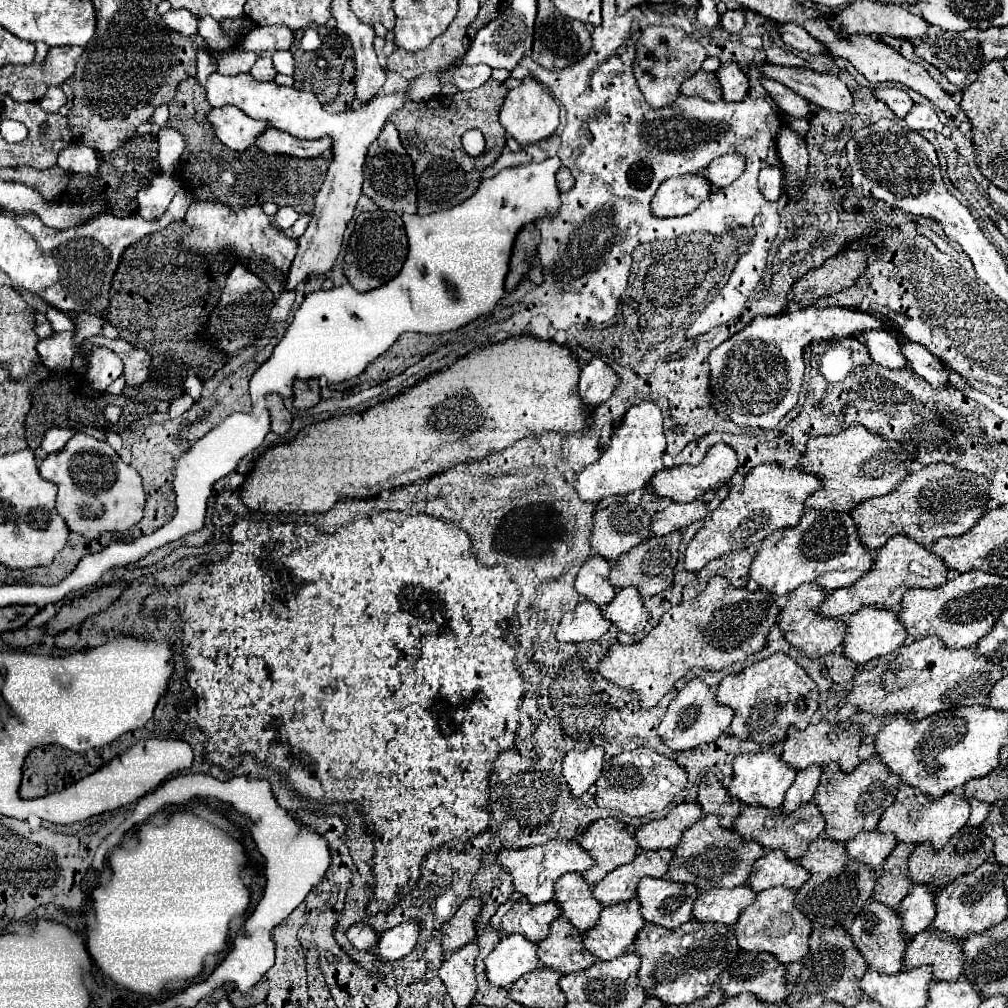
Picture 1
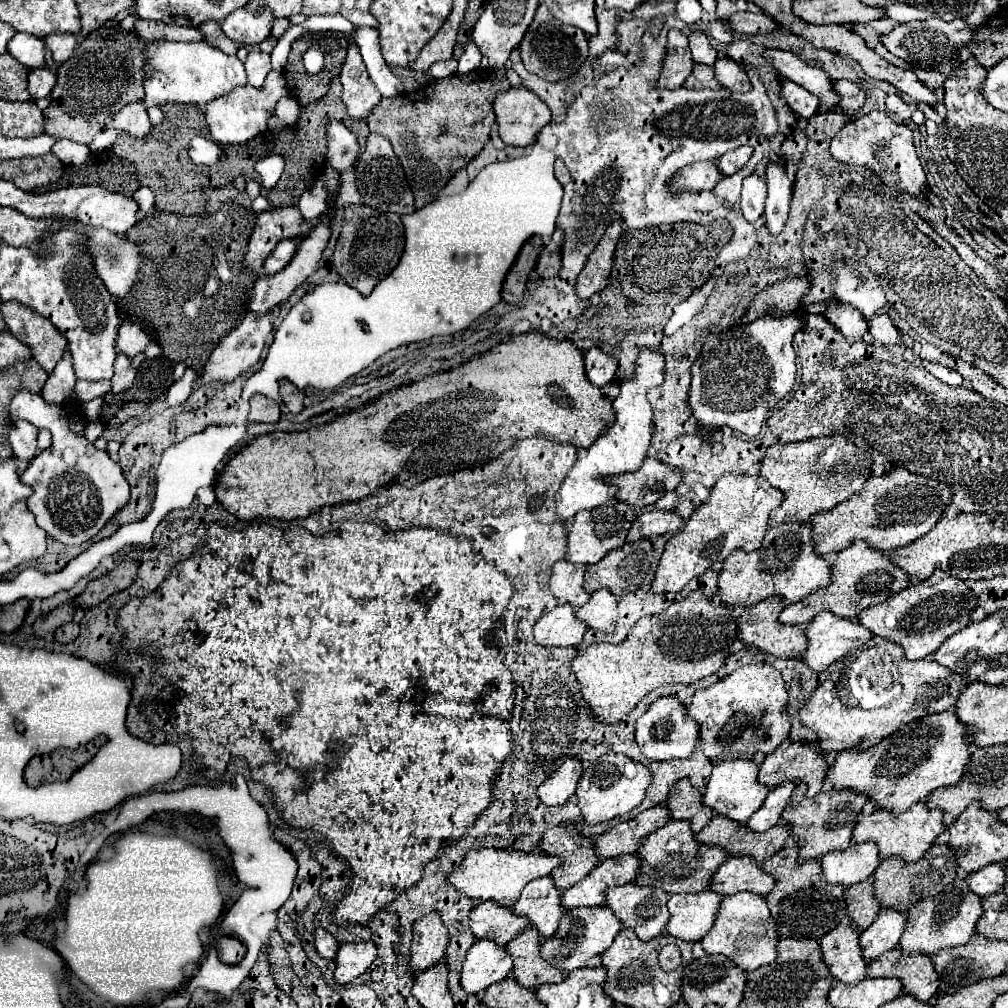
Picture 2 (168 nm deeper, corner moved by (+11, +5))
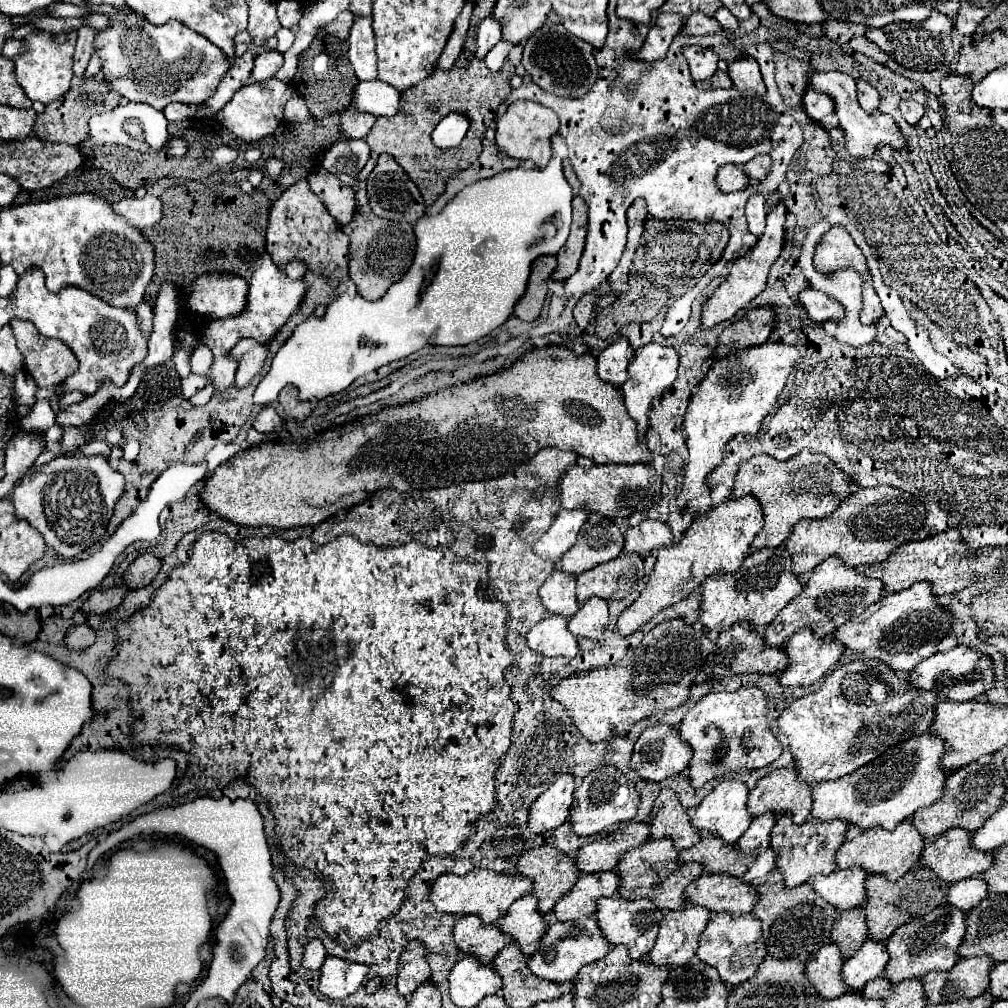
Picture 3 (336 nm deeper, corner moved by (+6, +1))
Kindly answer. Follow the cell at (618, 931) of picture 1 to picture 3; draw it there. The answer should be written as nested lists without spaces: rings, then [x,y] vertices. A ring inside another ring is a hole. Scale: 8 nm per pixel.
[[[593,918],[555,922],[543,934],[537,952],[531,958],[527,958],[527,966],[531,974],[543,980],[565,982],[565,980],[573,980],[581,966],[601,960],[609,950],[611,950],[611,944],[603,940],[603,934],[599,932],[599,924]]]

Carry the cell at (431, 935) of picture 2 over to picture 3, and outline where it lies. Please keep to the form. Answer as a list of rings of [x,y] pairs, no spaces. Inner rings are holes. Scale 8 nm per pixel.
[[[411,942],[405,946],[399,968],[397,968],[397,992],[399,996],[409,996],[417,986],[429,980],[429,964],[425,960],[425,946],[421,942]]]

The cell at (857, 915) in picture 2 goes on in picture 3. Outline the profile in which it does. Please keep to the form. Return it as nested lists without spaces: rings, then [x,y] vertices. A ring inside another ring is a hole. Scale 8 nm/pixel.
[[[861,908],[841,912],[831,928],[829,942],[839,946],[843,960],[849,960],[867,940],[867,920]]]

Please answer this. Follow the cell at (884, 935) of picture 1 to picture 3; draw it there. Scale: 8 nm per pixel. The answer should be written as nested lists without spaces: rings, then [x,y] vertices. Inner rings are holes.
[[[827,944],[811,954],[809,962],[805,964],[805,976],[819,998],[839,998],[847,992],[847,986],[841,980],[841,968],[843,958],[835,944]]]

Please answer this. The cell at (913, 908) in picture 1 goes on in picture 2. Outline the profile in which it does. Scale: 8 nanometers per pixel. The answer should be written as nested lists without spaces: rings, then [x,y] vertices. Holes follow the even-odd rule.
[[[880,912],[874,924],[862,932],[860,946],[864,958],[870,962],[880,954],[884,954],[886,950],[896,948],[904,924],[906,916],[902,916],[902,912]]]

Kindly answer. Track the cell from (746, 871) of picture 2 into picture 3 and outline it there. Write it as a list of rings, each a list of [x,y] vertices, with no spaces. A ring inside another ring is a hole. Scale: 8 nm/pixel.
[[[703,874],[691,882],[683,892],[687,904],[703,906],[709,912],[727,912],[731,916],[749,914],[755,906],[755,888],[731,876],[709,876]]]

